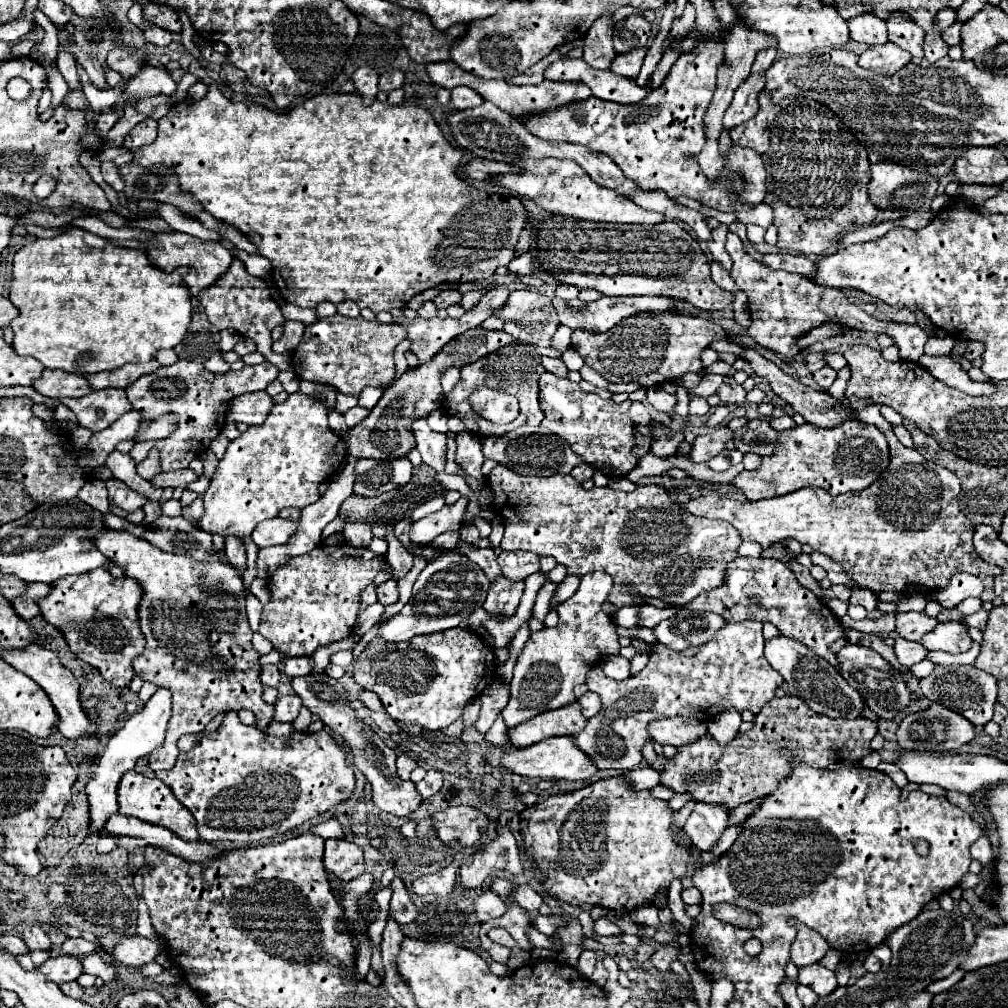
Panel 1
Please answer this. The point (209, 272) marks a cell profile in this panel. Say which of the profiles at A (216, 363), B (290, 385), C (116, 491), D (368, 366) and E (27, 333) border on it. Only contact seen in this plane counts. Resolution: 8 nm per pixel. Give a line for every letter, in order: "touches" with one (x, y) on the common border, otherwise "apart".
A: apart
B: apart
C: apart
D: apart
E: touches (155, 264)

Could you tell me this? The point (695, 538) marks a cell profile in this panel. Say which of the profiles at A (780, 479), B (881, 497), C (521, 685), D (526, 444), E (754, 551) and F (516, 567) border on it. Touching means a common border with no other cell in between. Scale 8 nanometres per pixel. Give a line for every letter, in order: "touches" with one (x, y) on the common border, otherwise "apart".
A: apart
B: touches (714, 518)
C: touches (608, 574)
D: touches (531, 475)
E: touches (738, 548)
F: touches (524, 550)

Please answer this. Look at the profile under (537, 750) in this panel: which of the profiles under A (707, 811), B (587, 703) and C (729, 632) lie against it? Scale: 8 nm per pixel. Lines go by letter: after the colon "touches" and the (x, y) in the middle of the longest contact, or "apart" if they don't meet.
A: apart
B: apart
C: touches (586, 753)

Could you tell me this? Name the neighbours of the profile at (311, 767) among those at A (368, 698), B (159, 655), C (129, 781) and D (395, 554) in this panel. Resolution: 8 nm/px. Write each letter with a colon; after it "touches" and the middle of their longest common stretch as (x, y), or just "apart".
A: apart
B: touches (170, 767)
C: touches (182, 804)
D: apart

